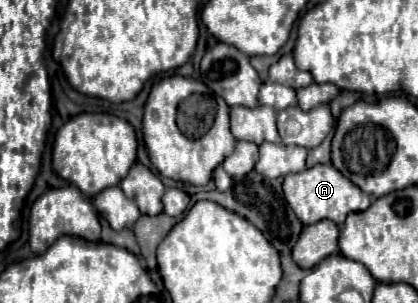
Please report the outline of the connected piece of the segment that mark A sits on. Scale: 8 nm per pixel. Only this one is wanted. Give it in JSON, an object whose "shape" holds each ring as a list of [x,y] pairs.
{"shape":[[[316,165],[300,173],[290,173],[284,177],[282,187],[288,205],[302,221],[302,225],[318,223],[318,219],[330,219],[342,225],[348,213],[366,211],[366,207],[370,207],[372,203],[372,197],[364,191],[358,191],[358,187],[354,187],[354,183],[350,183],[350,179],[346,179],[334,165]]]}

